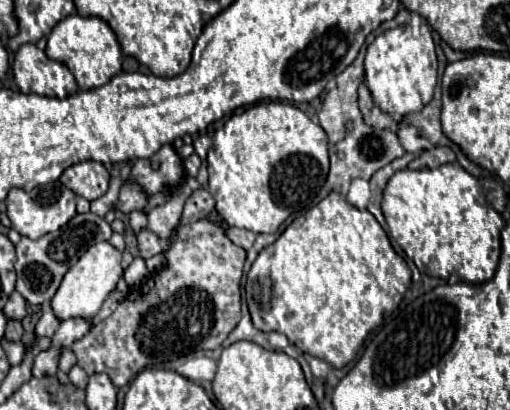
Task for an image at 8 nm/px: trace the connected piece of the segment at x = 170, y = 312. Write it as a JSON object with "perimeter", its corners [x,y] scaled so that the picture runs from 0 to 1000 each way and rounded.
{"perimeter":[[[402,532],[380,546],[349,551],[341,590],[306,580],[306,571],[292,559],[275,563],[267,583],[278,629],[298,629],[322,615],[325,649],[302,673],[294,673],[282,698],[255,707],[255,717],[235,737],[220,771],[192,785],[180,810],[173,810],[161,829],[137,844],[137,854],[149,863],[153,893],[169,902],[169,912],[208,907],[231,946],[251,937],[278,898],[298,898],[345,878],[380,854],[427,849],[473,778],[473,683],[482,615],[443,580],[439,551]]]}

